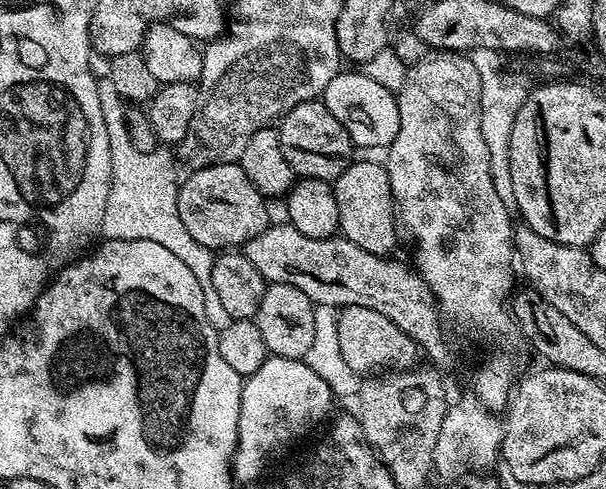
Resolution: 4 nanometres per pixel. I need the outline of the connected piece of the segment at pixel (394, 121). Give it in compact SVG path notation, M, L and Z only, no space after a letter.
M340 71L333 79L329 79L329 87L325 87L321 98L323 105L333 111L337 123L349 131L351 142L356 147L363 145L367 149L386 150L397 139L397 131L401 127L399 99L391 93L375 77L367 73L347 73Z

